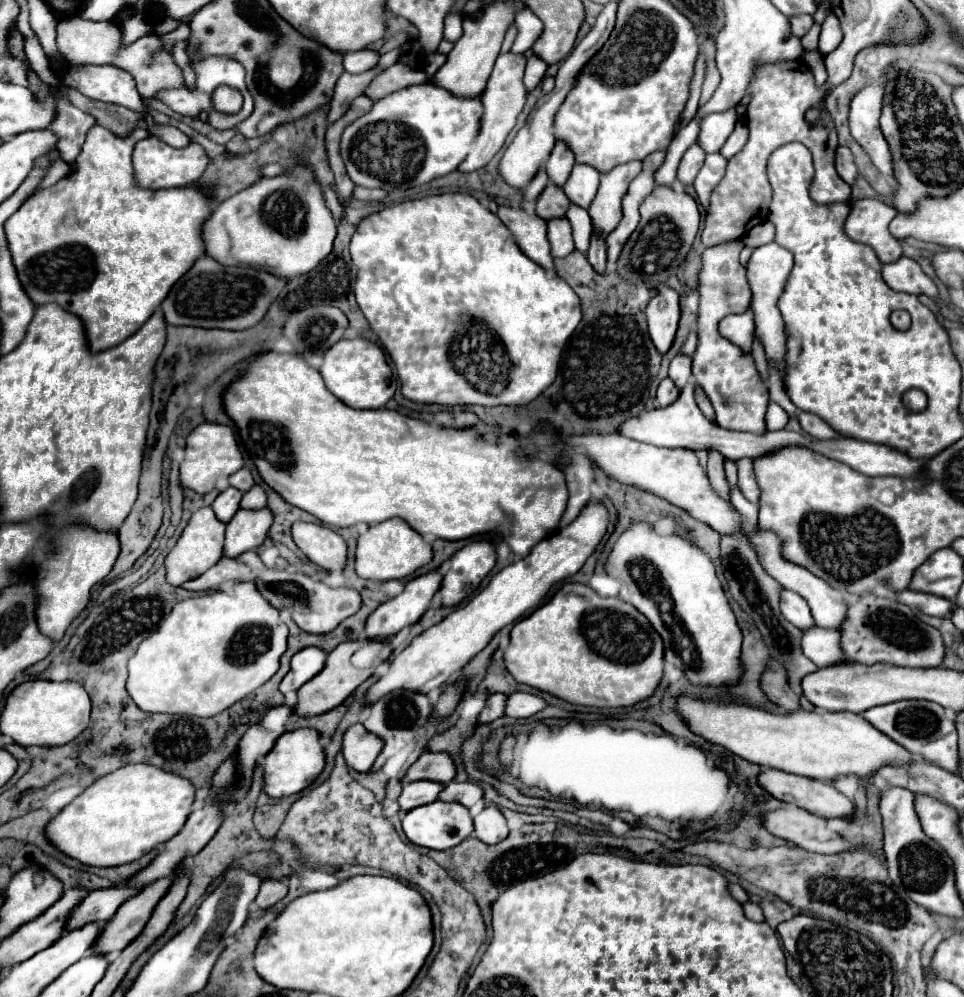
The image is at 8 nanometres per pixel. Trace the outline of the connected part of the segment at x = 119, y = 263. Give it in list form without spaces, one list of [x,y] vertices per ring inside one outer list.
[[[96,124],[74,160],[76,170],[54,186],[34,192],[4,224],[20,284],[30,300],[34,304],[58,302],[78,314],[86,324],[90,348],[96,352],[132,336],[162,304],[178,278],[204,254],[202,226],[214,210],[214,200],[196,182],[168,190],[140,190],[134,184],[134,146],[148,135],[147,129],[136,128],[130,136],[116,136]]]

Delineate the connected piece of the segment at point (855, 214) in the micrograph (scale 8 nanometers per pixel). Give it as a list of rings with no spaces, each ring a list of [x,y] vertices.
[[[872,198],[854,200],[850,206],[852,210],[846,218],[844,232],[850,238],[858,236],[858,240],[862,240],[859,242],[872,247],[884,264],[898,260],[902,256],[900,242],[888,232],[888,222],[891,222],[892,216],[896,216],[896,210],[886,206],[882,200]]]

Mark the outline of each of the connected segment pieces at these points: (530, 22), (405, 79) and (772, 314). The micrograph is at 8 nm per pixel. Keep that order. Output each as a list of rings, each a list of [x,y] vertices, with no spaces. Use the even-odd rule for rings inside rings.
[[[524,8],[522,12],[516,14],[516,28],[518,28],[518,34],[516,34],[516,40],[512,46],[514,52],[526,52],[528,48],[532,48],[532,44],[538,40],[540,32],[542,32],[540,20],[528,8]]]
[[[394,64],[394,68],[386,70],[384,74],[376,78],[376,82],[370,84],[370,88],[366,90],[366,96],[370,96],[372,100],[380,100],[394,90],[408,86],[408,84],[416,84],[416,82],[426,82],[426,74],[422,70],[402,68],[400,64]]]
[[[770,242],[766,246],[760,246],[752,252],[752,258],[748,262],[746,268],[746,276],[748,276],[748,284],[752,290],[752,308],[754,308],[754,322],[756,322],[756,336],[762,340],[764,350],[766,350],[766,358],[774,360],[780,366],[780,374],[784,368],[784,342],[786,342],[786,334],[784,334],[784,322],[782,316],[776,308],[776,300],[780,298],[780,292],[784,290],[786,278],[792,270],[794,264],[794,256],[790,250],[778,246],[776,242]]]

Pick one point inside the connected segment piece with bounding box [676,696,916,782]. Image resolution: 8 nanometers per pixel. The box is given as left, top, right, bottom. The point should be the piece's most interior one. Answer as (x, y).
(824, 746)

